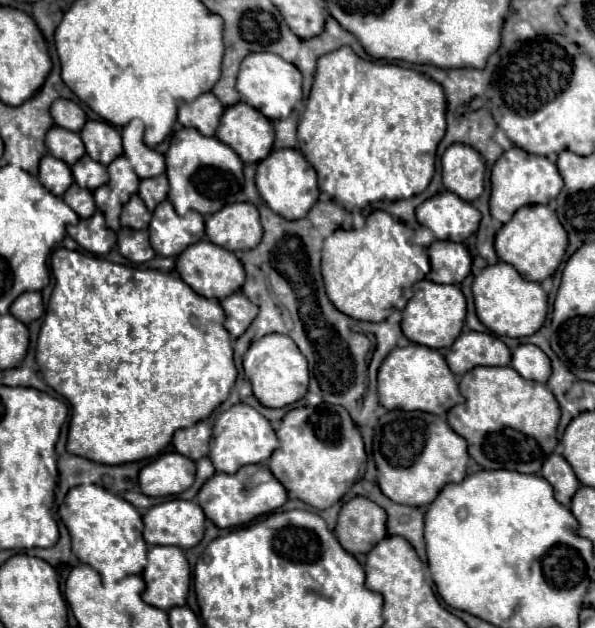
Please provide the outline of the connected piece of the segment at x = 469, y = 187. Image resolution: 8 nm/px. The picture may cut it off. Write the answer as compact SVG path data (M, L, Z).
M451 144L441 156L444 189L461 200L473 202L481 196L485 182L485 162L477 150L467 144Z

